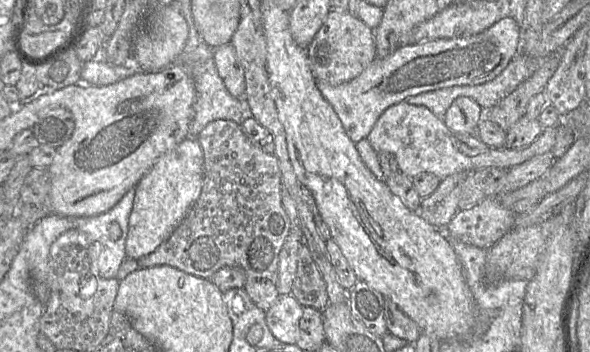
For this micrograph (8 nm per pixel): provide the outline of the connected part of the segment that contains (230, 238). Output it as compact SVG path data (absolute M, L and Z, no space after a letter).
M225 119L210 122L196 136L204 155L201 194L186 218L154 252L139 262L142 268L168 265L203 279L225 267L240 267L246 273L245 291L254 304L267 312L278 300L279 254L290 234L291 223L282 205L281 171L276 156L254 145L239 124Z

